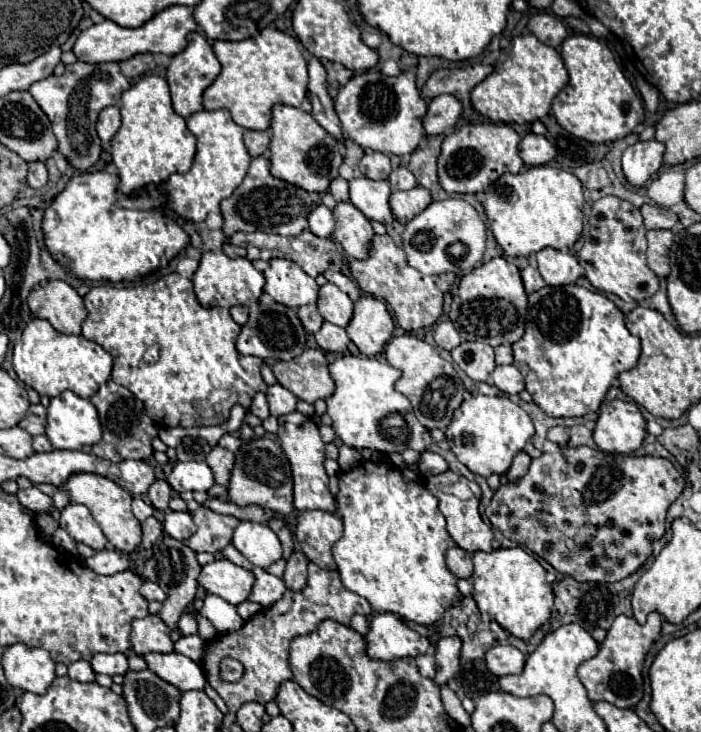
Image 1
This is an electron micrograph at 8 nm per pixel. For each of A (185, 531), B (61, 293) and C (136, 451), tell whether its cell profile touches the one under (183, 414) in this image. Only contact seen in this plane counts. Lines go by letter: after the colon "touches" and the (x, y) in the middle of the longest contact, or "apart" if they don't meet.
A: apart
B: touches (86, 316)
C: touches (138, 399)

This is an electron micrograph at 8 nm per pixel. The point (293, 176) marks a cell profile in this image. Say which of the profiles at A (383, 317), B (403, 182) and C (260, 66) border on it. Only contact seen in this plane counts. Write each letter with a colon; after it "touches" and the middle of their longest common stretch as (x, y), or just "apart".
A: apart
B: apart
C: touches (275, 105)

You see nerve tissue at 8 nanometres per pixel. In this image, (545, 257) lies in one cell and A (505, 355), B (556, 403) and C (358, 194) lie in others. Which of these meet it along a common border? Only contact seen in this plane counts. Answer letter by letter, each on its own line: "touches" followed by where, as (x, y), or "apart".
A: apart
B: touches (560, 285)
C: apart

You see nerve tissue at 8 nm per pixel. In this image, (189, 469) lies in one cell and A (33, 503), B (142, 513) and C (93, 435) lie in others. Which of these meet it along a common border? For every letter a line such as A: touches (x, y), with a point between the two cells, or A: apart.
A: apart
B: apart
C: apart

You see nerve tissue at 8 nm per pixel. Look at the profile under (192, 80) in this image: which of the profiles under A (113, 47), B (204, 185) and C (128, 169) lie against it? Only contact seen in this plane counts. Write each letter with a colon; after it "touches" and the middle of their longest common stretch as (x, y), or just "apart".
A: touches (185, 43)
B: touches (194, 112)
C: touches (171, 99)

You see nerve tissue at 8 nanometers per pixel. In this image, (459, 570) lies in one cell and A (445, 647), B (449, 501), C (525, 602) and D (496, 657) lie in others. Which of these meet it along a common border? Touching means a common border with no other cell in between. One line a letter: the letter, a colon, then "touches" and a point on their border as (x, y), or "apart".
A: apart
B: touches (463, 549)
C: touches (473, 566)
D: apart

